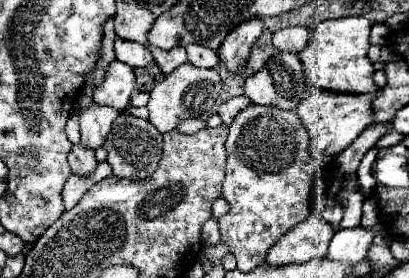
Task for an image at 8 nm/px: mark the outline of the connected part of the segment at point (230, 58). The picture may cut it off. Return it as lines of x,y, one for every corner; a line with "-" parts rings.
251,17
227,33
225,41
219,47
219,57
225,61
229,71
237,71
239,67
245,65
249,49
261,35
261,31
263,31
263,19

